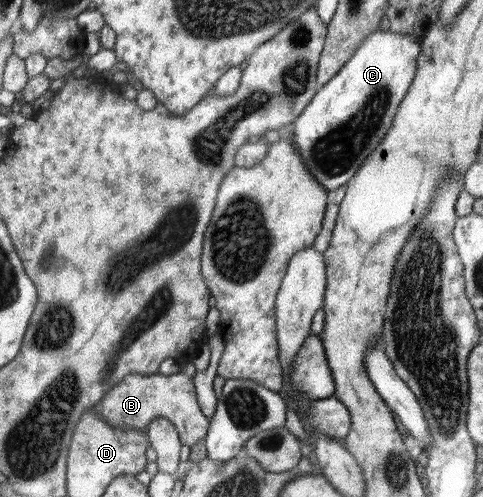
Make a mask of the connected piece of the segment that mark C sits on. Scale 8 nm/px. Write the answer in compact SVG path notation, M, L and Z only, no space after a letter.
M373 31L293 121L293 143L325 191L347 184L382 141L416 75L420 50L421 41L415 35Z

